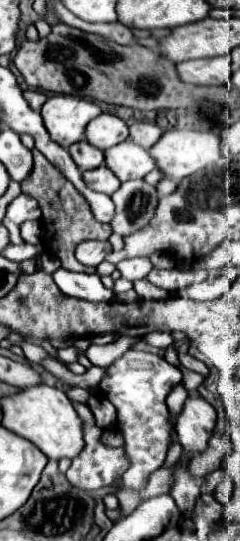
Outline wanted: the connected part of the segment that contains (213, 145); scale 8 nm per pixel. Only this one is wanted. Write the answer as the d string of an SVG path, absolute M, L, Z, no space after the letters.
M174 129L174 131L166 131L158 139L158 143L150 149L150 155L156 159L156 165L164 171L166 177L184 179L220 161L224 157L224 151L222 151L222 139L218 139L218 135L212 131L176 131Z

